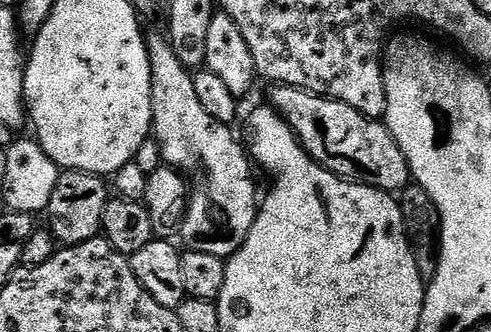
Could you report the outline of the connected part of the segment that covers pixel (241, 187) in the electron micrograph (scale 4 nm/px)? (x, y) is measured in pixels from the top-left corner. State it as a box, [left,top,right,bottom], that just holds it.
[147,33,259,260]

